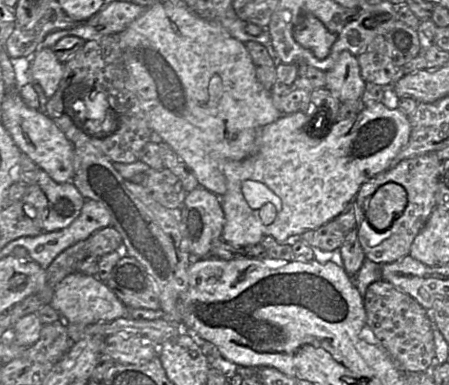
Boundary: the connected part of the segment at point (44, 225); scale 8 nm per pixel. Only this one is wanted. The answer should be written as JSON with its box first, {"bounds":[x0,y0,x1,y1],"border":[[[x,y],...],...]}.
{"bounds":[22,169,85,232],"border":[[[39,169],[37,181],[27,186],[22,202],[28,216],[32,219],[37,216],[42,232],[53,232],[68,227],[80,215],[85,198],[72,182],[57,183]]]}

